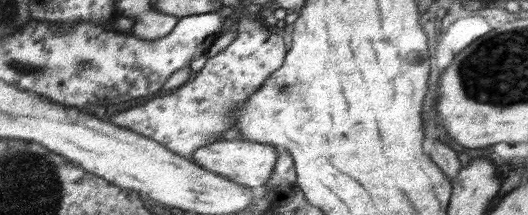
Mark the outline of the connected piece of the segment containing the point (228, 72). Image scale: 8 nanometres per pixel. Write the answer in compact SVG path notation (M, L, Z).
M260 17L242 18L236 29L236 38L214 57L208 57L196 78L186 81L173 94L150 98L142 106L112 116L109 122L147 136L187 158L198 148L220 141L222 134L236 125L234 110L244 106L250 95L284 64L287 52L282 37L269 32Z

